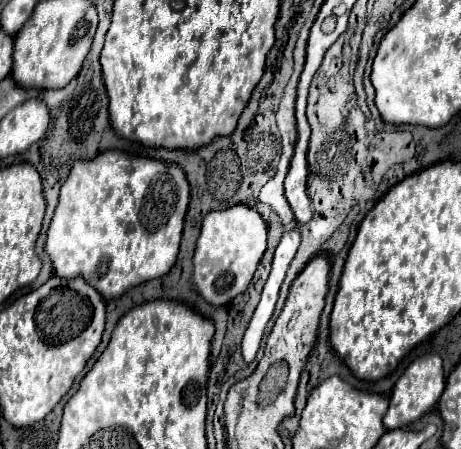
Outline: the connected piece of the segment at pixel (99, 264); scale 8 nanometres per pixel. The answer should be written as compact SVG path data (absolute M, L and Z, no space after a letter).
M106 149L90 161L76 161L60 189L58 207L46 239L46 253L52 259L54 273L64 279L82 275L104 299L120 297L130 287L162 277L164 271L170 271L178 255L188 201L190 187L176 163L132 157L118 149Z

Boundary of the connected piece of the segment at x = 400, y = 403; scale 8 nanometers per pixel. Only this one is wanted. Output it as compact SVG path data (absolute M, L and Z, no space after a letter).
M426 353L414 359L404 371L404 375L398 379L398 383L394 385L394 391L390 397L390 409L384 415L386 429L400 429L418 421L424 413L428 413L438 403L442 391L444 391L444 367L442 367L440 355Z

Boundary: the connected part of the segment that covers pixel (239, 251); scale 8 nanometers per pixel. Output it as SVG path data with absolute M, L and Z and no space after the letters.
M234 205L224 211L210 211L204 217L202 231L196 243L192 273L194 287L210 305L230 303L248 287L264 251L266 223L256 209L250 209L246 205Z

